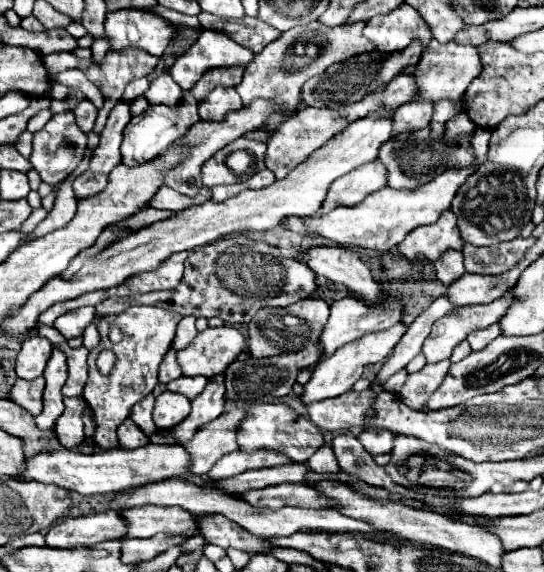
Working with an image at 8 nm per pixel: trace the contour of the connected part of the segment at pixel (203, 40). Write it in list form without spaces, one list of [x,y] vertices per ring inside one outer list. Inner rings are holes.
[[[203,30],[189,52],[173,64],[169,74],[183,90],[191,90],[207,70],[247,66],[253,58],[255,54],[251,50],[235,44],[227,34],[217,30]]]

